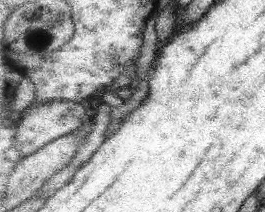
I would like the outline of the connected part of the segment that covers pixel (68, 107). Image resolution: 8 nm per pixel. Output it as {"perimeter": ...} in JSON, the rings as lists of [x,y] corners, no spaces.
{"perimeter":[[[53,99],[47,102],[40,102],[35,106],[30,106],[23,115],[23,121],[20,122],[19,135],[16,138],[16,158],[31,156],[33,153],[40,151],[44,146],[70,135],[72,132],[79,130],[87,121],[88,109],[80,102],[68,99]]]}

